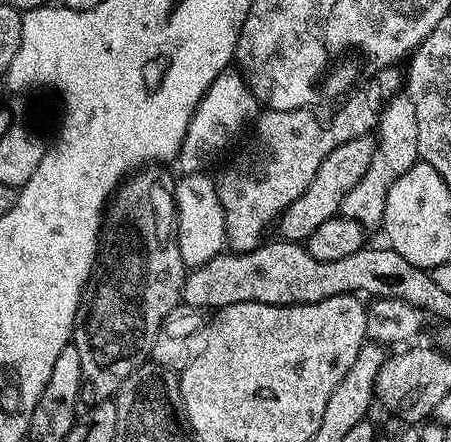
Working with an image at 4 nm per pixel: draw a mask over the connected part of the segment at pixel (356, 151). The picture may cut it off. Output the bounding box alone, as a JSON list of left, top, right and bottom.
[277,134,376,242]

